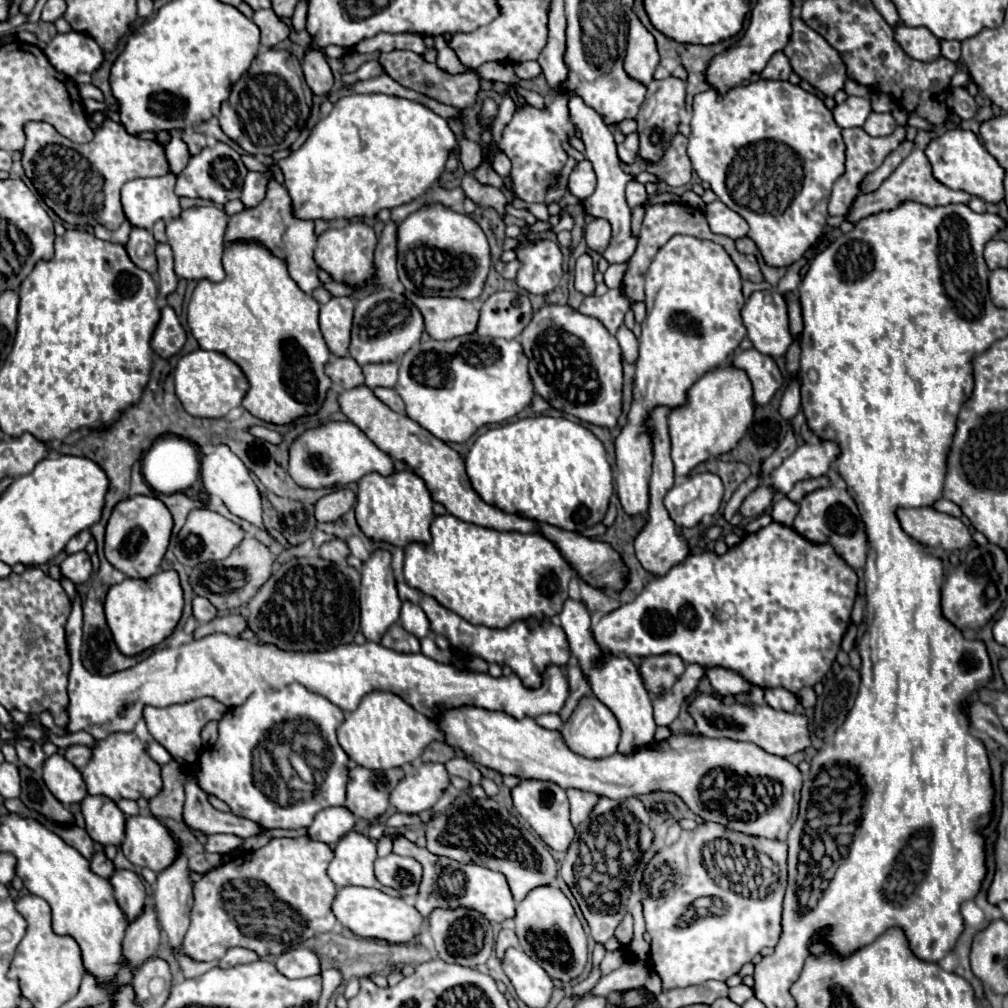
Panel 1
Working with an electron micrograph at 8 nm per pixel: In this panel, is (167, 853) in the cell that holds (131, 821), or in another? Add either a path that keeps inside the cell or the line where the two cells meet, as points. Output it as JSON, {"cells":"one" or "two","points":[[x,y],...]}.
{"cells":"one","points":[[154,844]]}

